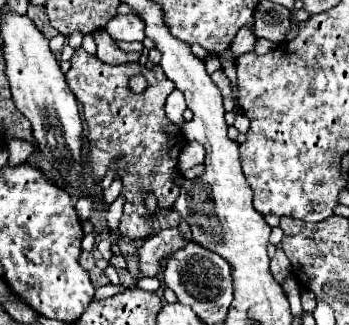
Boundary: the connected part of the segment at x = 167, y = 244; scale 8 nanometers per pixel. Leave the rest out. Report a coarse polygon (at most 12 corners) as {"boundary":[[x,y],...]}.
{"boundary":[[165,228],[141,248],[141,276],[155,276],[159,260],[187,246],[179,228]]}

